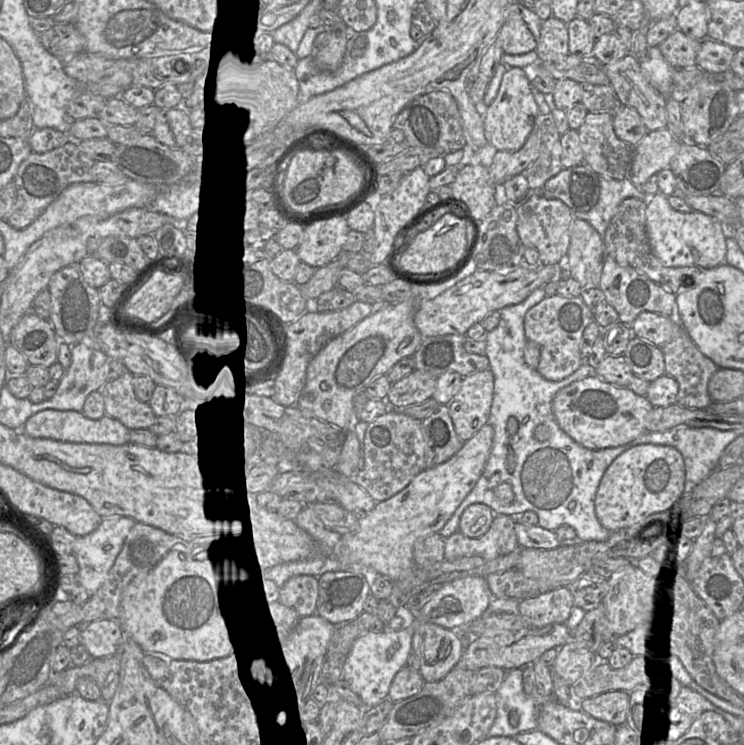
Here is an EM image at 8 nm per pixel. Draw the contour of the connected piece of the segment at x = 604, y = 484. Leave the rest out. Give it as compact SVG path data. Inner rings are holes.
M639 444L617 456L605 470L594 499L595 513L609 532L628 528L657 512L670 511L683 496L685 464L674 447Z

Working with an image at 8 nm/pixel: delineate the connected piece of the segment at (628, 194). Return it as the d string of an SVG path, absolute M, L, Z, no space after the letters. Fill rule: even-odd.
M599 177L600 195L595 206L587 212L573 212L574 218L587 221L603 237L620 204L627 198L646 202L649 197L629 178L615 180Z

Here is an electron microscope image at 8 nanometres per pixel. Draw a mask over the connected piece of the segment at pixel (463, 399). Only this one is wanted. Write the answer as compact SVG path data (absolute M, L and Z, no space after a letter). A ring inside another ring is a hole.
M490 369L465 376L458 393L447 404L457 435L465 442L489 423L494 393Z

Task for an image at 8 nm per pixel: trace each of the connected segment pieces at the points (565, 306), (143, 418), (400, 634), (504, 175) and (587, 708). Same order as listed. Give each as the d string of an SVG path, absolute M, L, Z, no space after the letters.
M546 296L530 308L525 315L524 330L527 340L540 347L537 372L553 382L561 381L573 374L582 365L580 343L584 330L592 321L595 321L593 310L585 304L581 296Z
M129 372L107 381L99 391L104 398L105 413L129 430L149 429L156 416L150 405L137 399L133 390L133 375Z
M414 624L399 631L389 629L377 633L369 631L353 644L344 663L343 679L361 698L365 708L374 707L388 698L395 675L406 666L407 659L412 653L414 632Z
M540 114L524 145L517 151L496 151L489 168L494 184L500 184L508 179L522 174L528 181L532 191L540 191L544 184L557 175L564 167L561 163L561 135L557 130L551 114Z
M607 691L603 694L578 701L578 709L594 719L616 727L625 724L629 709L629 693Z

